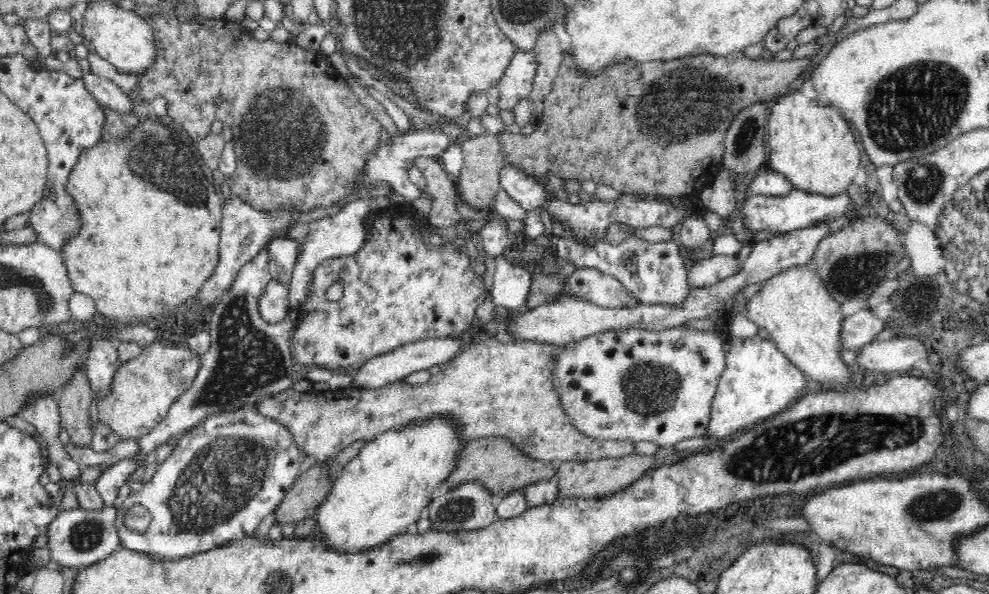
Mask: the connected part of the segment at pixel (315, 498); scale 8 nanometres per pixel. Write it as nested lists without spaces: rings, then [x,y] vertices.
[[[327,461],[313,462],[296,480],[292,490],[284,496],[282,504],[276,508],[276,522],[280,525],[293,524],[308,516],[318,516],[318,508],[326,502],[334,482]]]

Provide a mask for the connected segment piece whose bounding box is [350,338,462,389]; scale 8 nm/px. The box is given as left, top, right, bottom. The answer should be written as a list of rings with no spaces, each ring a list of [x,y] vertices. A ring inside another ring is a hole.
[[[448,338],[442,340],[424,339],[415,343],[404,344],[392,352],[369,358],[360,368],[352,370],[352,384],[354,387],[378,388],[400,381],[405,376],[417,370],[426,370],[434,365],[442,365],[456,356],[462,347],[460,339]]]

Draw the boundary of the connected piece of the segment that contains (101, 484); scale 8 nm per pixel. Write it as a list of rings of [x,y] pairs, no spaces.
[[[124,458],[116,462],[112,468],[104,470],[104,474],[100,474],[94,484],[96,489],[100,491],[105,506],[114,506],[114,502],[120,496],[120,488],[124,486],[124,480],[126,480],[130,473],[137,470],[137,464],[138,461],[136,459]]]

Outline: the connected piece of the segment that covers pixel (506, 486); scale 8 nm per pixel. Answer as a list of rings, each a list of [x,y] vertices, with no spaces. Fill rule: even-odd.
[[[484,437],[469,440],[466,450],[458,458],[456,468],[452,470],[450,478],[446,480],[439,492],[457,485],[463,480],[478,478],[490,489],[490,493],[497,496],[497,498],[501,498],[514,489],[522,489],[535,482],[545,481],[550,478],[556,479],[556,477],[555,463],[542,461],[532,457],[532,455],[528,455],[528,453],[524,453],[522,447],[518,447],[518,443],[514,443],[514,441],[506,439],[506,437]]]

